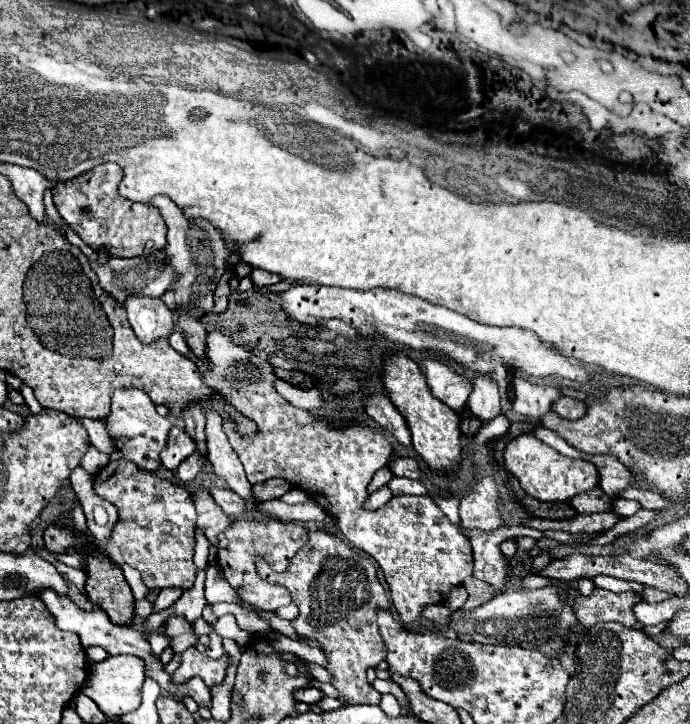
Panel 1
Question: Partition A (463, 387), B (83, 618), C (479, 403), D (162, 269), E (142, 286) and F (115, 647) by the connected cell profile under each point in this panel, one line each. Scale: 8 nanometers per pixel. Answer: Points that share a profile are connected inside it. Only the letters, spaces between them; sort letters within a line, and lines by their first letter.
A
B F
C
D E

